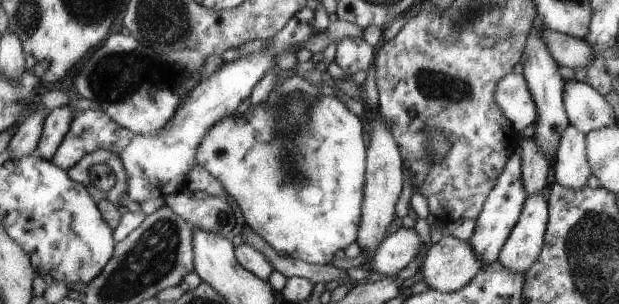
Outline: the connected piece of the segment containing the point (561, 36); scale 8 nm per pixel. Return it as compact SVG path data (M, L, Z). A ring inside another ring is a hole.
M543 30L543 39L559 66L582 68L593 62L596 53L584 39L552 30Z

